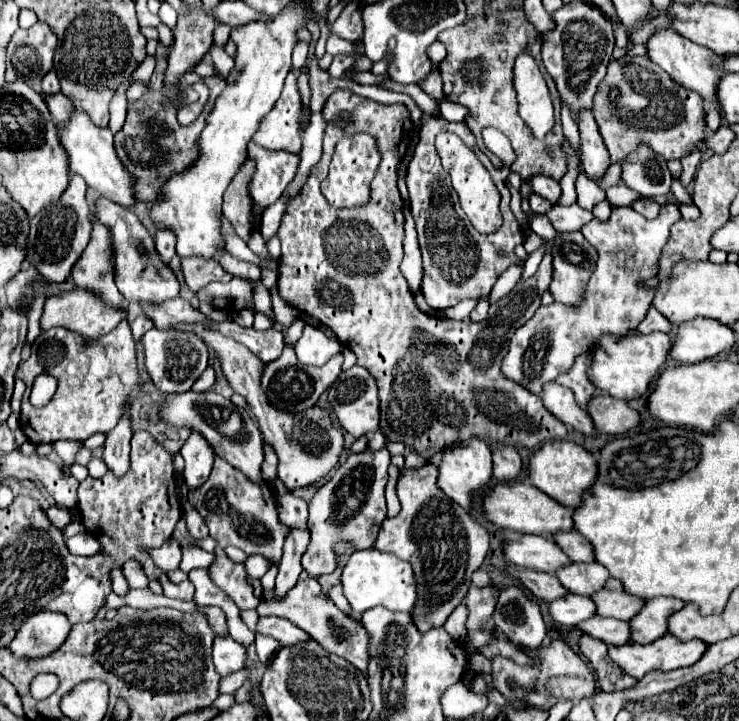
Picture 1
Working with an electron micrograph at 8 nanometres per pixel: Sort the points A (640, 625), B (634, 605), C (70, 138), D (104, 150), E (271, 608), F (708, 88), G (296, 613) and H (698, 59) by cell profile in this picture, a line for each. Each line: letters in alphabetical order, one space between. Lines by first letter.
A
B
C D
E G
F H

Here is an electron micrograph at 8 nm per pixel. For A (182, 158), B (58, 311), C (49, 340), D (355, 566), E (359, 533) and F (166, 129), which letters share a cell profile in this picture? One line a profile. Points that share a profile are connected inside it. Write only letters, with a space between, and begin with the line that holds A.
A F
B
C
D
E

